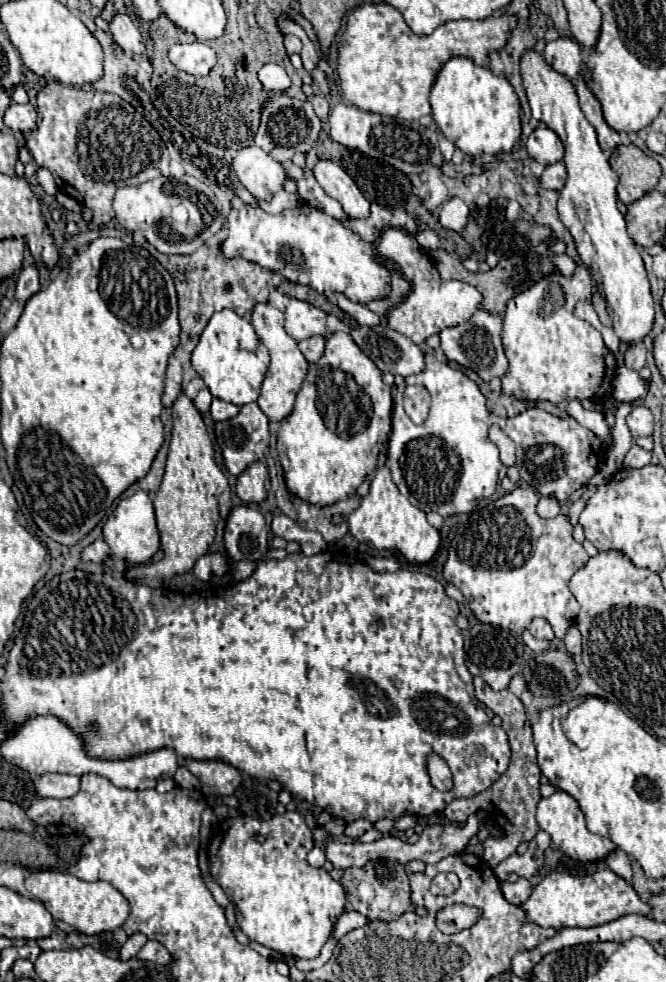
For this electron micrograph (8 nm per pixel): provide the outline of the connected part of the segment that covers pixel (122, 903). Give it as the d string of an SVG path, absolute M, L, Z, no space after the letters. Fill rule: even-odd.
M33 871L29 879L25 881L27 891L33 893L47 911L59 919L71 925L75 931L85 935L97 935L105 931L115 931L121 927L129 917L129 901L107 881L81 881L69 873L59 871Z

